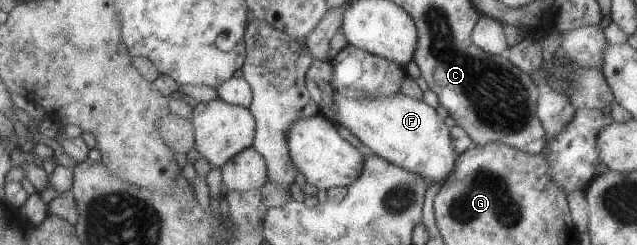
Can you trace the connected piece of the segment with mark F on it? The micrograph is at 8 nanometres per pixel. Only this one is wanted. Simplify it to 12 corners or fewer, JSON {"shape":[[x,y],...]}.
{"shape":[[333,93],[333,123],[429,185],[457,154],[434,108]]}

